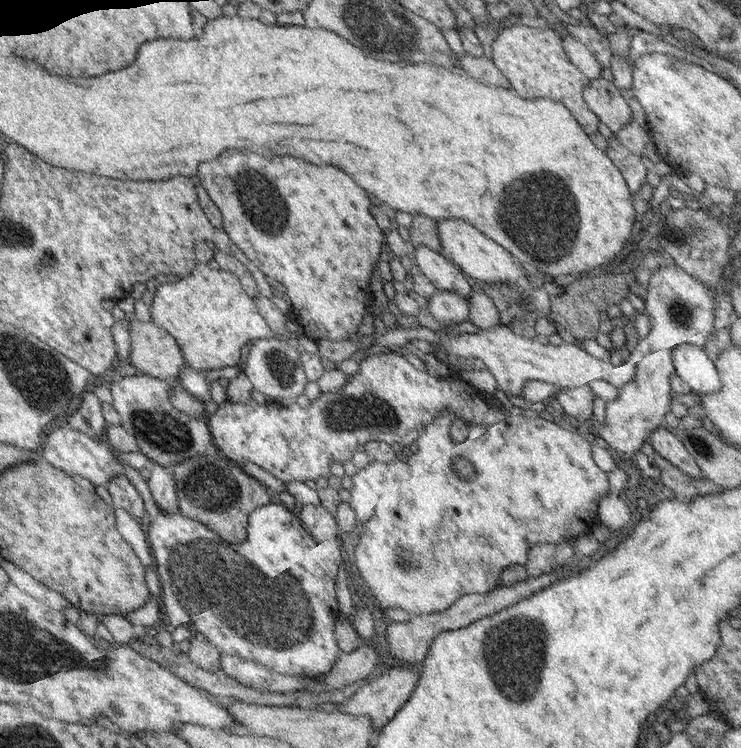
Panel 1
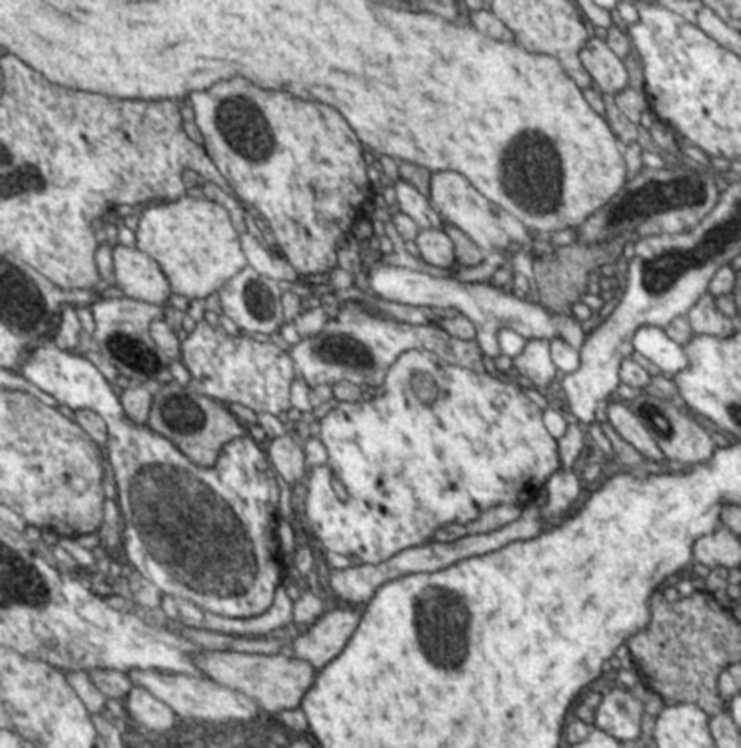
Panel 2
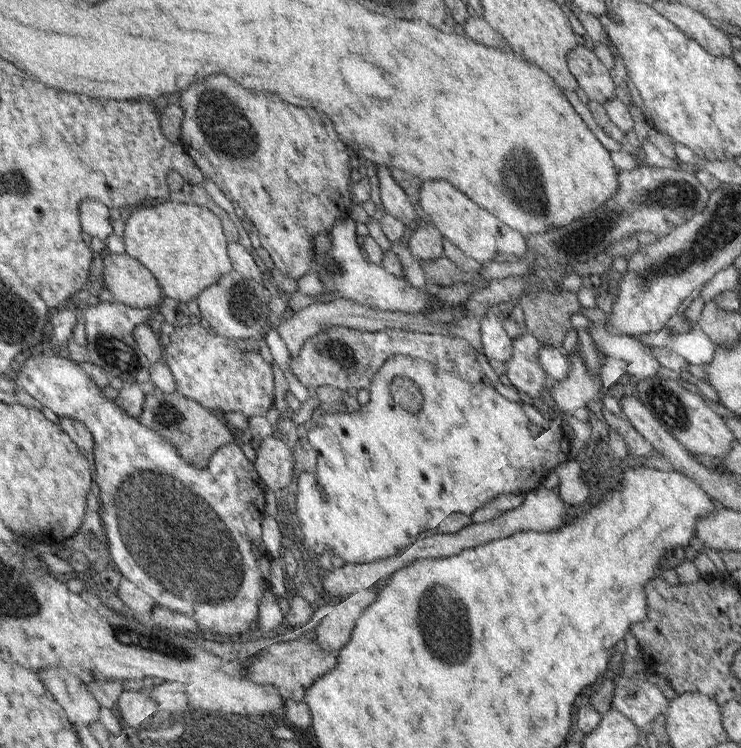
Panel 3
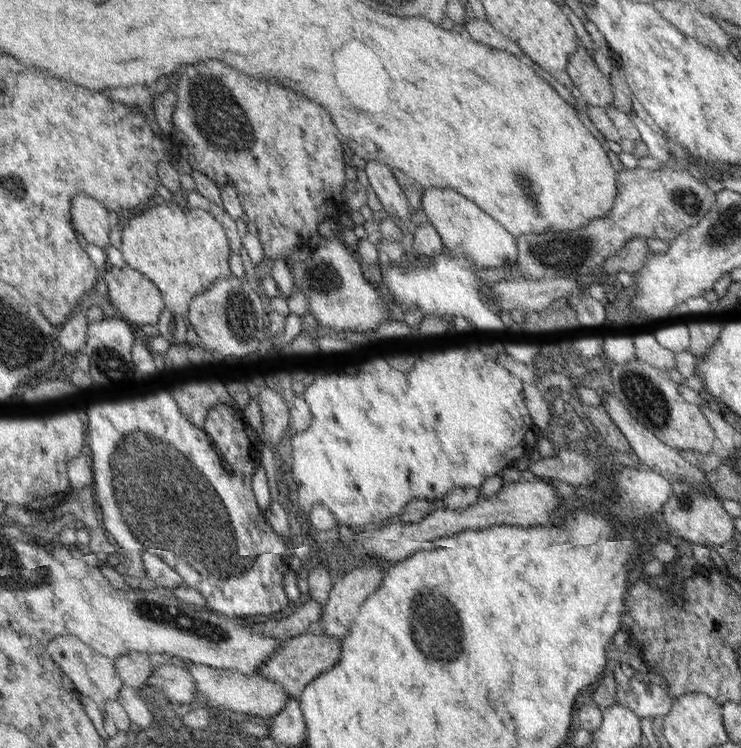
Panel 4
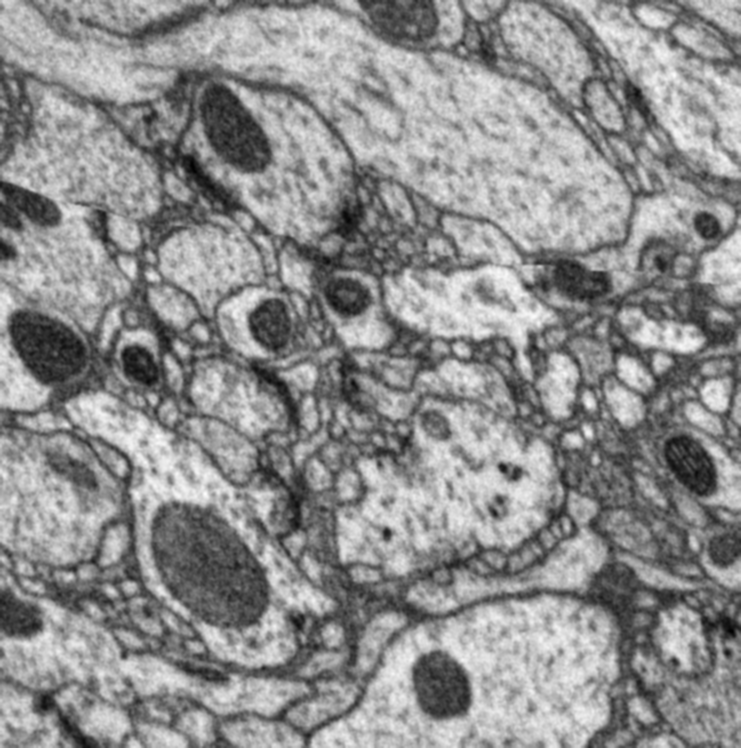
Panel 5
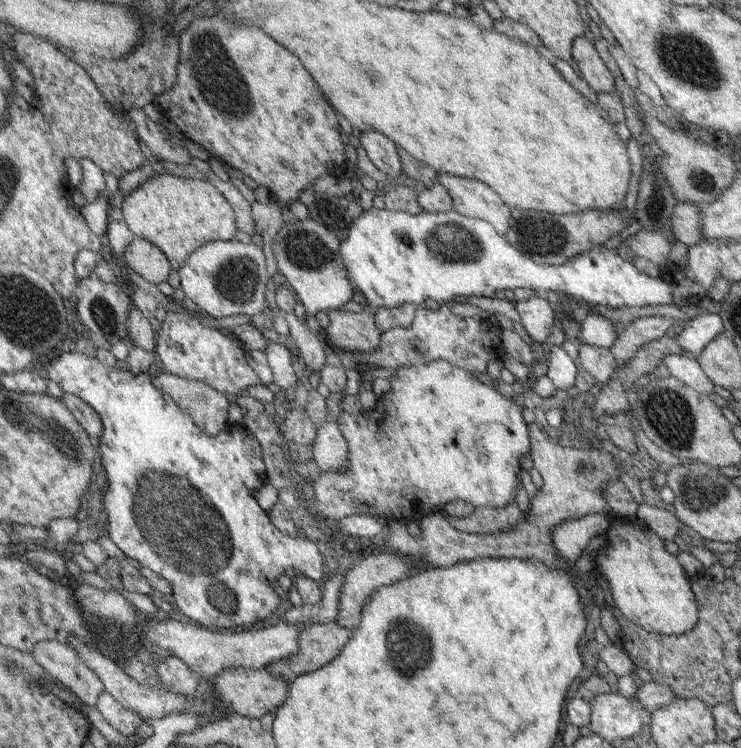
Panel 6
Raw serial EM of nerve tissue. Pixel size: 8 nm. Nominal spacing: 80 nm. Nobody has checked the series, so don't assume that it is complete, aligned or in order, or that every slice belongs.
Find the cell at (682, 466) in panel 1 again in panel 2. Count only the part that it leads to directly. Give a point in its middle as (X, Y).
(619, 417)

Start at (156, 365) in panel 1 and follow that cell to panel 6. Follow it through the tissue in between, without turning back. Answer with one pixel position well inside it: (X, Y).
(145, 258)

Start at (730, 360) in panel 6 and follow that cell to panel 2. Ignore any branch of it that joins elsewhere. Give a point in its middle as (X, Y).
(705, 317)

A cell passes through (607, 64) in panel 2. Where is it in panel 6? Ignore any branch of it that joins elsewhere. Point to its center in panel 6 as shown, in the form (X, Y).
(596, 74)

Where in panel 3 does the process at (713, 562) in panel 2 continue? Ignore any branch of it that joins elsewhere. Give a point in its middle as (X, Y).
(726, 529)

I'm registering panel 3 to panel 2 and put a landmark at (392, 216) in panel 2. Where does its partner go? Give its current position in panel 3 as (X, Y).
(381, 225)

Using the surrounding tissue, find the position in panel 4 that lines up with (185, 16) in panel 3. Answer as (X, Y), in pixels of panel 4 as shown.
(185, 13)

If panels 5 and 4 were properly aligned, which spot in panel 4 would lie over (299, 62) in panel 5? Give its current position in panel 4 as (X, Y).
(279, 30)

